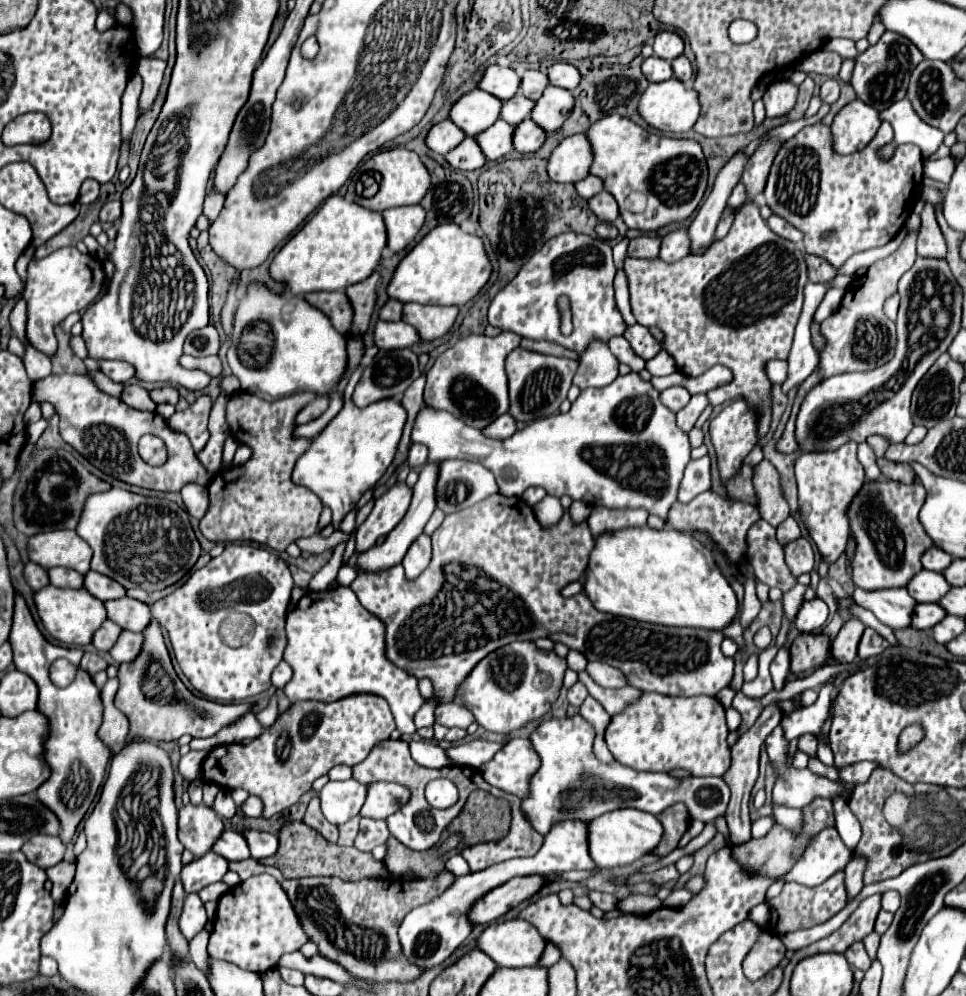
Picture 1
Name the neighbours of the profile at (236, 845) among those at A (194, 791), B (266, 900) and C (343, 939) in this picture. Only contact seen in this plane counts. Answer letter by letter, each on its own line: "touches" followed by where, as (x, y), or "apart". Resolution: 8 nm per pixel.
A: apart
B: apart
C: touches (239, 860)

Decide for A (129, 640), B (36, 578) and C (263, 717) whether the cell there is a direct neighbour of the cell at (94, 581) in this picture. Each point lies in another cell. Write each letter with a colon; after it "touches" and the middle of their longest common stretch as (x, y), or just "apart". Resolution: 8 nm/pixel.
A: apart
B: apart
C: apart

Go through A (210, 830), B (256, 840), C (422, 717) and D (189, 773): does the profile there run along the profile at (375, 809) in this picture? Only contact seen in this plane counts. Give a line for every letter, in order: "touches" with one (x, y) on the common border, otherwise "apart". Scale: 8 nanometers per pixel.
A: apart
B: apart
C: apart
D: apart

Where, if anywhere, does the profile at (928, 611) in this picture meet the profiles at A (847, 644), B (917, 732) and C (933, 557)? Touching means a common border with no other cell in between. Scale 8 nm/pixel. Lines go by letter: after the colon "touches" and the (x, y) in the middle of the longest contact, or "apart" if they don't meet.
A: apart
B: apart
C: apart

